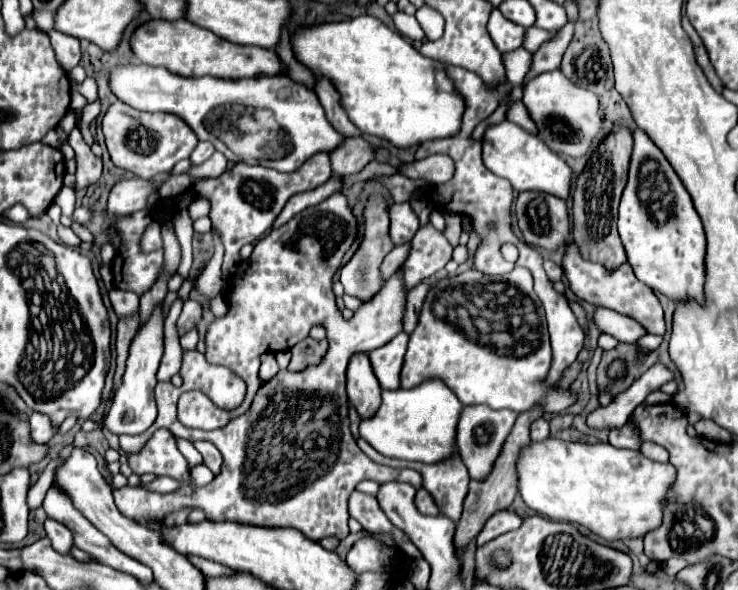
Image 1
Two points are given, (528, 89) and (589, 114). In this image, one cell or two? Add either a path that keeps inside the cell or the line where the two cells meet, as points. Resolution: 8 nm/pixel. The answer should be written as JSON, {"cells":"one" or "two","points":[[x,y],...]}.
{"cells":"one","points":[[539,98],[569,101]]}

